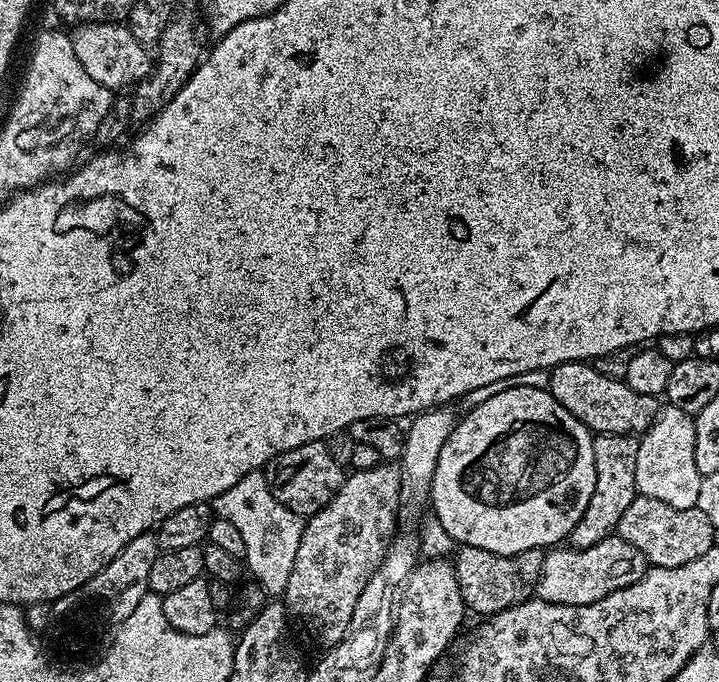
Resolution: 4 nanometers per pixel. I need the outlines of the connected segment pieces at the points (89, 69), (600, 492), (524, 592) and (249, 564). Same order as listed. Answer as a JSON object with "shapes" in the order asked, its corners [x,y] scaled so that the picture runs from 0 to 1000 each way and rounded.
{"shapes":[[[[118,32],[99,48],[100,67],[114,103],[142,126],[172,132],[188,126],[211,107],[213,84],[207,72],[186,56],[182,44],[167,32]]],[[[836,633],[825,638],[823,652],[829,691],[826,724],[821,724],[821,736],[815,740],[815,748],[809,748],[809,760],[804,760],[798,777],[790,784],[789,796],[797,804],[819,804],[853,784],[871,742],[876,742],[876,736],[882,736],[887,726],[882,707],[882,683],[887,677],[889,644],[883,638]]],[[[640,801],[633,806],[631,831],[637,862],[643,865],[645,889],[652,899],[663,897],[668,906],[677,906],[741,878],[745,855],[754,842],[757,809],[752,805],[726,806],[708,815],[665,806],[659,801]]],[[[339,698],[331,701],[334,710],[334,757],[316,757],[337,782],[342,801],[342,833],[350,837],[349,849],[360,856],[366,870],[378,877],[394,875],[398,853],[403,853],[403,836],[409,836],[409,818],[414,818],[414,801],[420,795],[424,764],[417,755],[392,742],[377,724],[371,710],[339,710]]]]}

